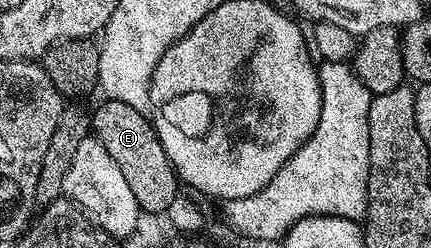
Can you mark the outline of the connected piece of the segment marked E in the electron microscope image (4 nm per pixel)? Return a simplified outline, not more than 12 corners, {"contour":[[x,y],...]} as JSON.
{"contour":[[107,98],[92,132],[141,213],[167,213],[176,168],[145,113]]}

